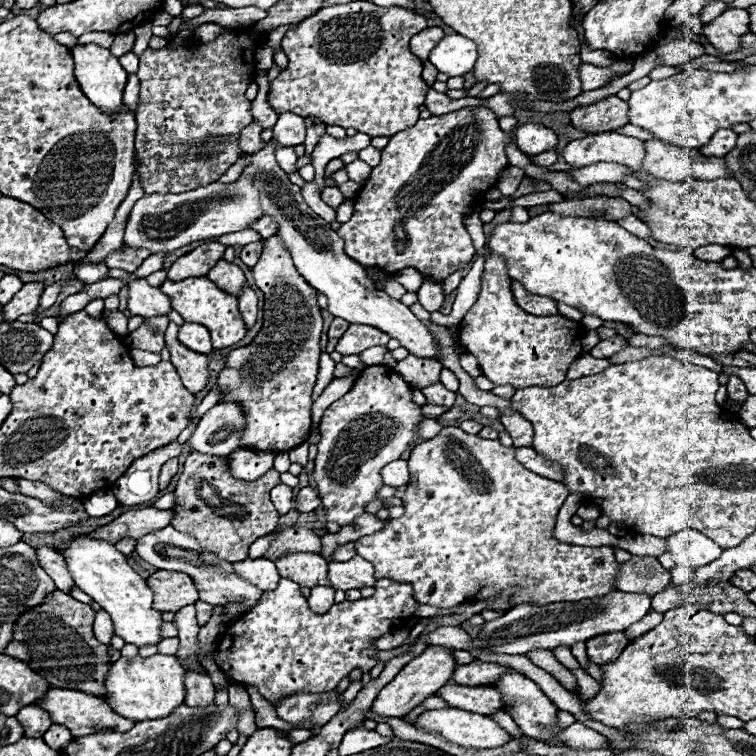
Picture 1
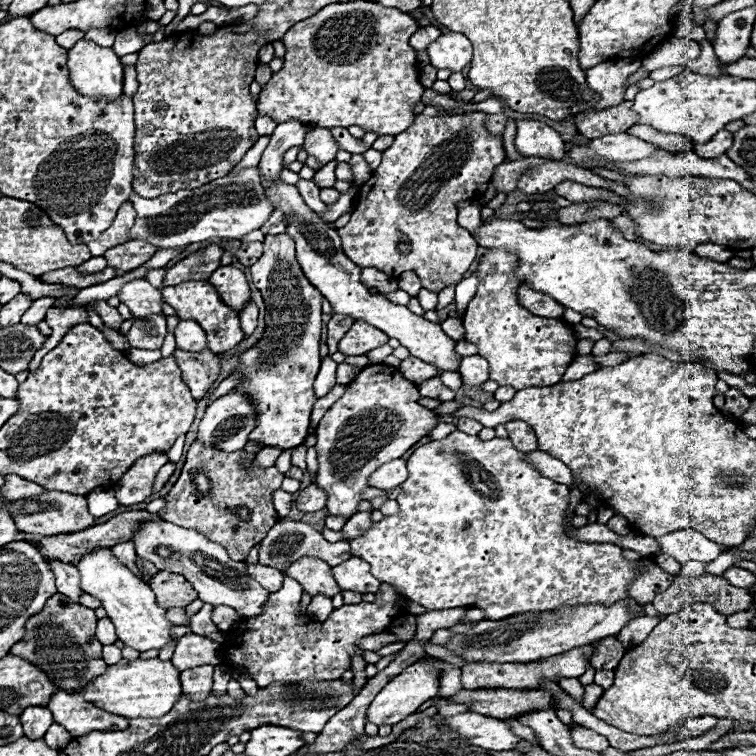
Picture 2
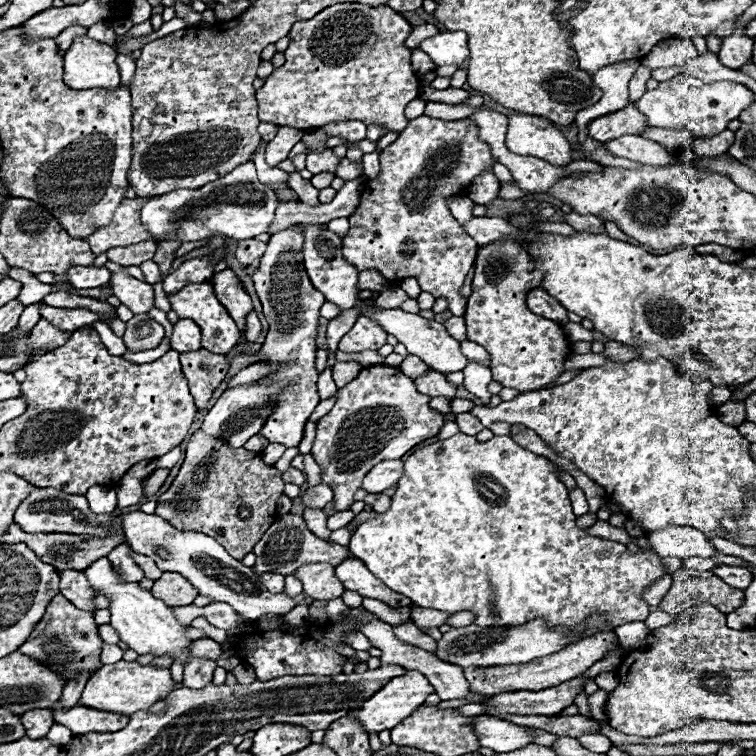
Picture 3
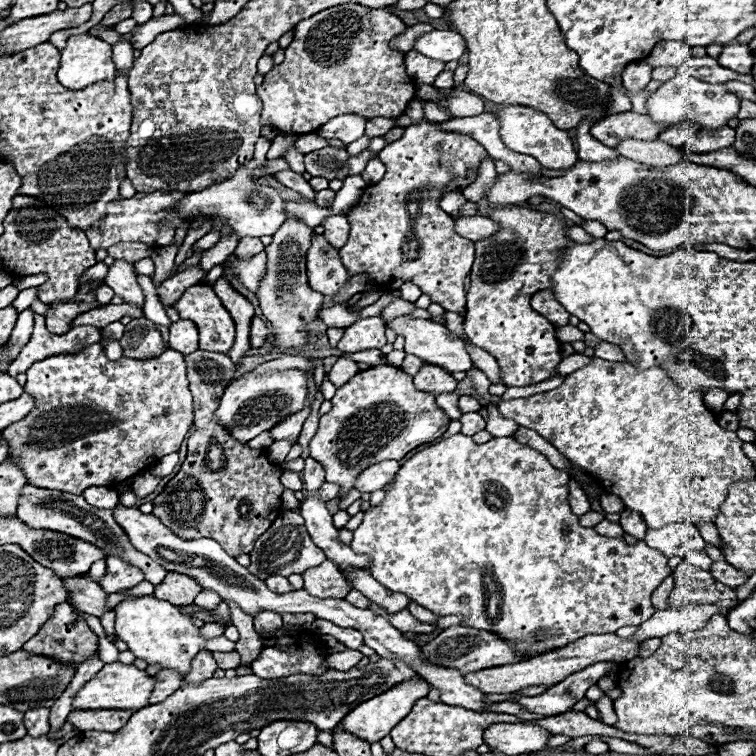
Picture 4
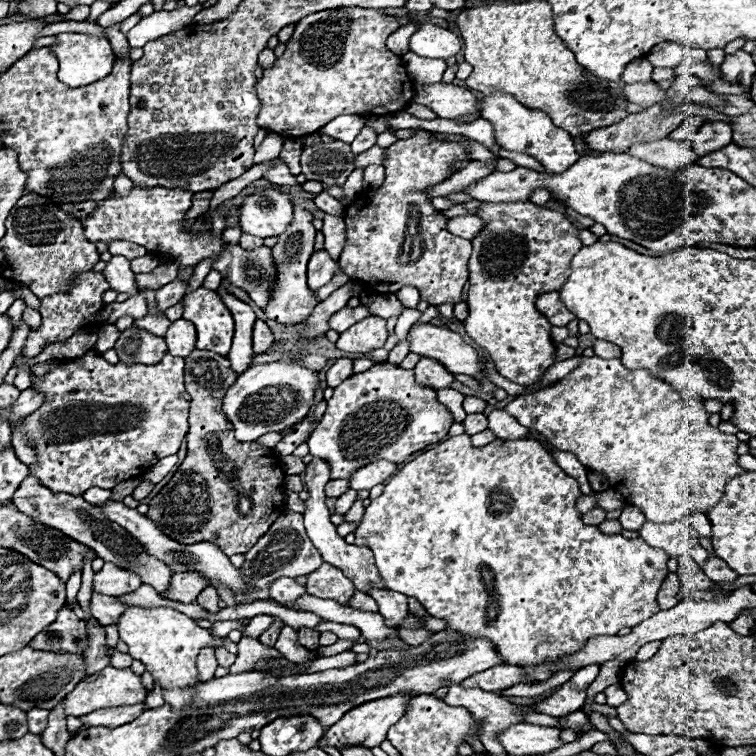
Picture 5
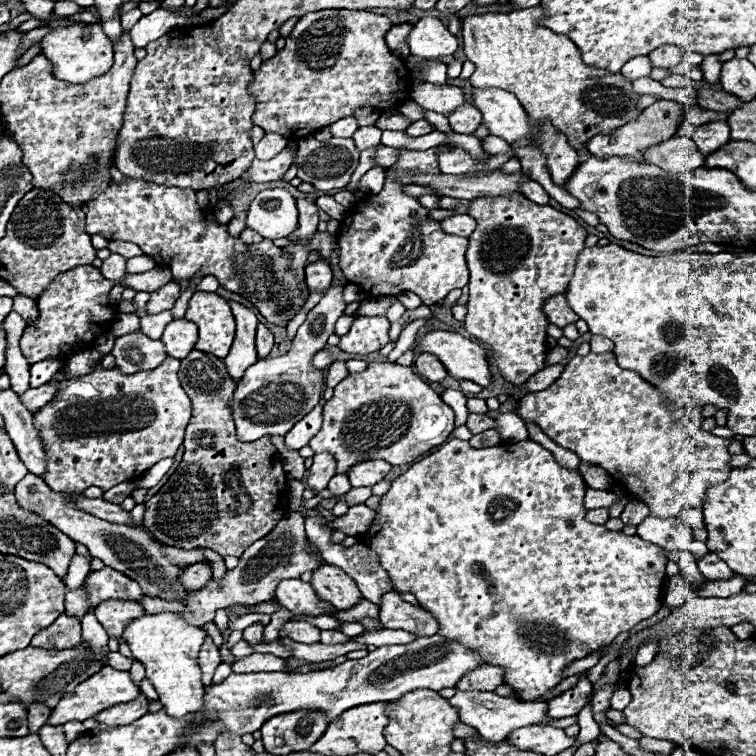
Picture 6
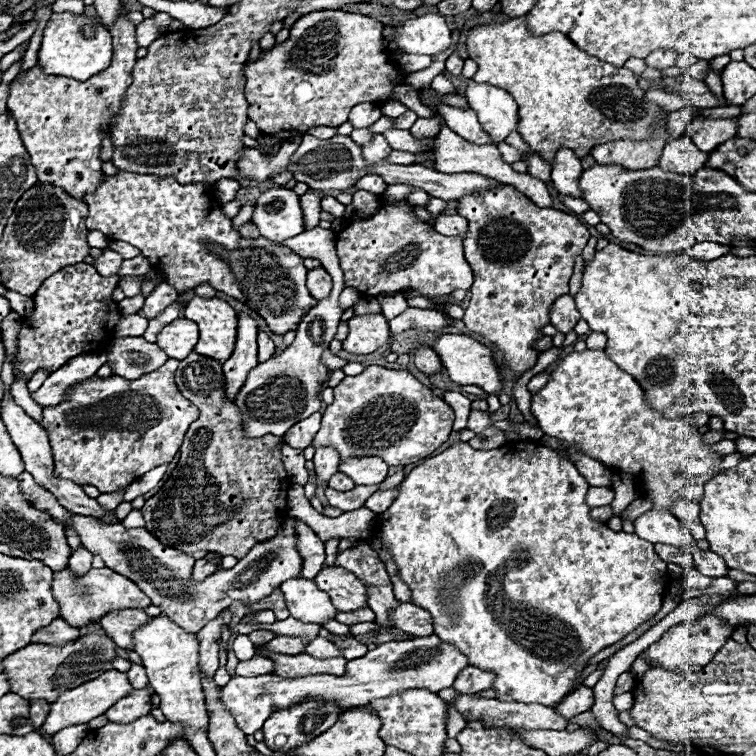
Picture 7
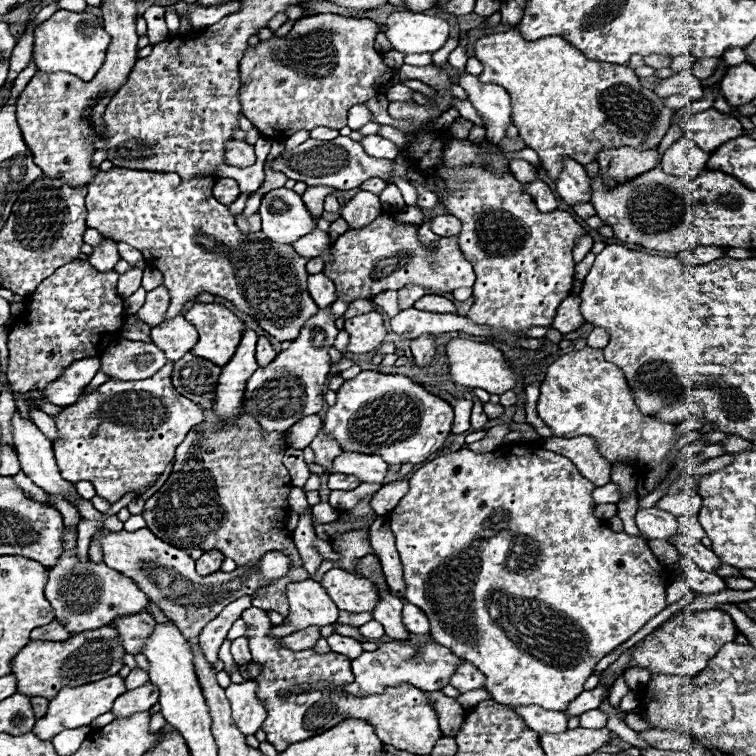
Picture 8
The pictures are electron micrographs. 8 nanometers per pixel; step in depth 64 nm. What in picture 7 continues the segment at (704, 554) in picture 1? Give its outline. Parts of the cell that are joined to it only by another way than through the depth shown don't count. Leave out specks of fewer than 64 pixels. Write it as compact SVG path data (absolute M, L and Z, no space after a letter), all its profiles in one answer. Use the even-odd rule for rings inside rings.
M650 510L642 514L634 522L634 526L636 526L636 534L652 544L668 544L668 546L682 548L692 542L688 528L670 512Z

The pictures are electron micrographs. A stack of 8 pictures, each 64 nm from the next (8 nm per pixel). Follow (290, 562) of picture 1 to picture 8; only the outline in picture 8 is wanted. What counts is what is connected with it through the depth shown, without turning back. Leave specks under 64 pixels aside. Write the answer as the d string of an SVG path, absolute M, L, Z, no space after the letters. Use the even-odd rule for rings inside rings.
M332 568L322 576L320 584L328 590L338 610L346 610L346 612L372 612L374 610L378 588L366 578L358 578L342 568Z

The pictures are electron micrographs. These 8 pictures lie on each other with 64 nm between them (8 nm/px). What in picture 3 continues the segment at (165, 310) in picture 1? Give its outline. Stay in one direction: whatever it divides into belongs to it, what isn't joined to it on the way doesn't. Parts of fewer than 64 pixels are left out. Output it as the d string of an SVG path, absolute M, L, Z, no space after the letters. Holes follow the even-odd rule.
M126 272L112 274L110 284L114 286L114 296L126 304L134 314L146 314L154 308L154 288Z

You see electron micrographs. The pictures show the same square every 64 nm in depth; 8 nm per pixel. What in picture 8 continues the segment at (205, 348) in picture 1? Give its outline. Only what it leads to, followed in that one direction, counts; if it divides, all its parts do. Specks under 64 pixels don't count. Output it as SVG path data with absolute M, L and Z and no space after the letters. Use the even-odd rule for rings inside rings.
M176 316L172 322L162 322L152 328L152 342L164 350L168 360L176 362L196 346L198 332L184 316Z

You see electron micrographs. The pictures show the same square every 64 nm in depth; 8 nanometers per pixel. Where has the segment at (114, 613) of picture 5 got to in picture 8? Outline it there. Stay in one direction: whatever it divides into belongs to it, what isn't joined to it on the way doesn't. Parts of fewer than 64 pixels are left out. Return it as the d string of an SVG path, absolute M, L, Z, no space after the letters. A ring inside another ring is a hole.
M138 612L138 614L126 614L126 616L118 616L110 622L110 626L114 626L118 630L118 638L120 644L124 646L124 650L128 654L140 654L140 646L142 640L148 638L148 634L154 628L154 618L148 612Z

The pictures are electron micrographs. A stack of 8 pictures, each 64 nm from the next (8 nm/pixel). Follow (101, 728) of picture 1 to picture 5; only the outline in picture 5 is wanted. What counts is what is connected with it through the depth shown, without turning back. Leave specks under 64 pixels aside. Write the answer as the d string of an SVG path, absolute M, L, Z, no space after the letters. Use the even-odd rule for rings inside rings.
M138 704L138 706L116 706L110 710L96 710L92 714L80 716L80 722L84 726L104 726L104 728L118 728L122 724L132 722L146 706Z

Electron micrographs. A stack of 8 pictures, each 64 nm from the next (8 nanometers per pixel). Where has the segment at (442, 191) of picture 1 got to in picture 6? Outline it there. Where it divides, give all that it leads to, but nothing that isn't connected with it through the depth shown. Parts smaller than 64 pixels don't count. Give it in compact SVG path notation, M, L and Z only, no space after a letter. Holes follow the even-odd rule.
M398 150L398 160L386 170L384 188L378 194L370 194L362 206L356 202L350 208L340 234L340 266L350 284L358 284L372 296L396 296L404 290L412 290L426 306L432 306L444 300L452 290L468 284L468 238L444 234L440 222L428 218L428 208L424 208L414 196L404 194L402 188L406 184L394 178L396 170L440 174L438 150Z

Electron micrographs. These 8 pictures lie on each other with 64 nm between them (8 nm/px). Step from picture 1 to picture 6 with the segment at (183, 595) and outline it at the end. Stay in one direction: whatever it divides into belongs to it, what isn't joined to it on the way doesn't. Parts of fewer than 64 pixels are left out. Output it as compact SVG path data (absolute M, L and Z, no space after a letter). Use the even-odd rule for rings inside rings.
M192 564L180 574L180 584L184 590L200 590L200 586L206 586L212 578L212 570L208 564Z

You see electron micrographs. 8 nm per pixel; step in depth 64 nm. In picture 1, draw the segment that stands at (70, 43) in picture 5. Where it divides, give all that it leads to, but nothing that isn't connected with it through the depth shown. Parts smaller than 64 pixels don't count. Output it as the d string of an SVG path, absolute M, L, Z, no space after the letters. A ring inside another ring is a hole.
M96 44L74 46L70 52L72 52L72 58L74 58L74 74L76 74L76 80L82 88L82 92L102 112L118 112L120 106L122 106L122 92L124 92L124 86L126 86L126 80L128 80L128 74L120 66L118 58L112 56L106 48L100 48Z

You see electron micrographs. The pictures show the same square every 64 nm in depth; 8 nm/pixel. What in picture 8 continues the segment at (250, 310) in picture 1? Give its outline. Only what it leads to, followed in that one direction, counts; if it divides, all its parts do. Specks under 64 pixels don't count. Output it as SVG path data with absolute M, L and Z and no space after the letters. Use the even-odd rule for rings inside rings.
M260 336L260 338L258 338L258 346L256 346L258 366L266 366L268 362L272 362L272 358L276 358L276 350L272 348L272 344L268 342L266 336Z

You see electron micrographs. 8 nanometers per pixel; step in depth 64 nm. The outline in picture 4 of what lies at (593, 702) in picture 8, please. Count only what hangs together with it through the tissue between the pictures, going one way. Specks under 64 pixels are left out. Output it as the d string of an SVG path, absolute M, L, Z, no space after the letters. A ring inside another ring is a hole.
M613 661L596 662L576 674L572 674L570 678L566 678L564 682L558 682L556 686L548 688L546 692L538 694L538 696L522 696L522 694L512 694L514 704L520 704L526 712L534 712L534 714L542 714L542 716L558 716L568 712L578 700L584 698L586 690L596 684L607 671L616 665Z

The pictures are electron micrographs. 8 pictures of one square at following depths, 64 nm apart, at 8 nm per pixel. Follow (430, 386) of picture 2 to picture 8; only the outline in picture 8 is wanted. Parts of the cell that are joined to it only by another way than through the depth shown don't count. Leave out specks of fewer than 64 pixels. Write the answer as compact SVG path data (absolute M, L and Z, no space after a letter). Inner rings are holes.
M422 334L420 338L416 338L416 340L410 342L410 352L412 352L414 362L416 362L420 368L426 368L426 366L430 366L432 360L434 360L436 344L434 344L434 340L430 338L430 334Z

